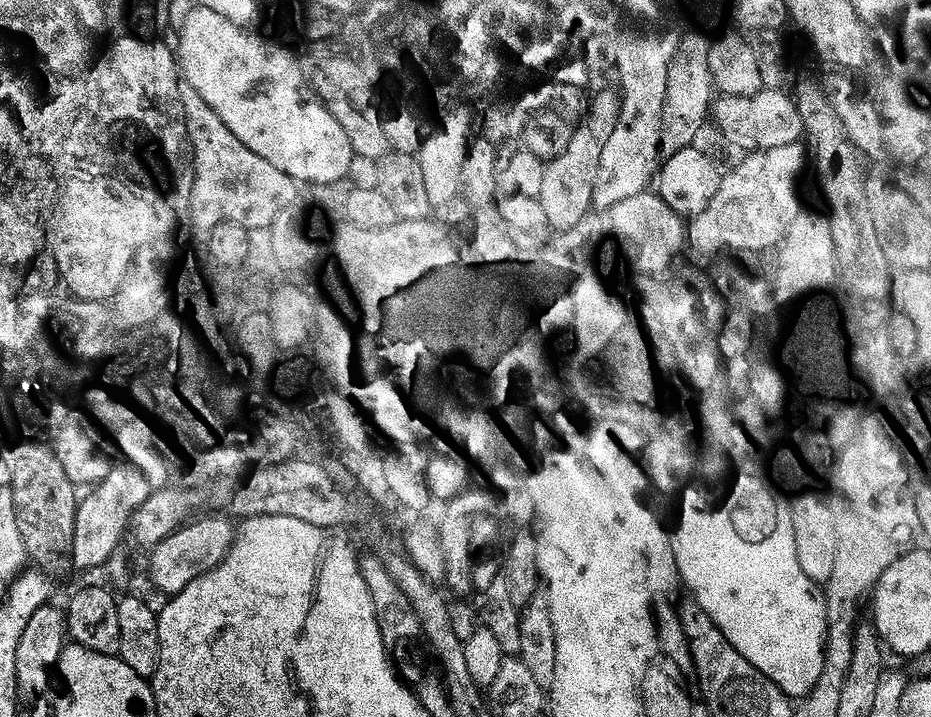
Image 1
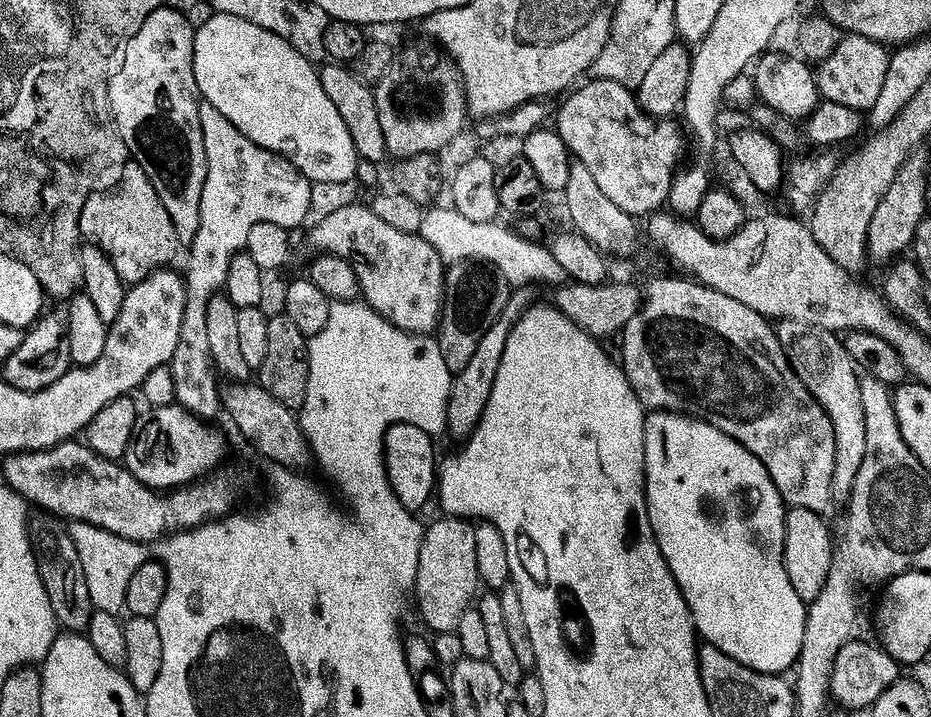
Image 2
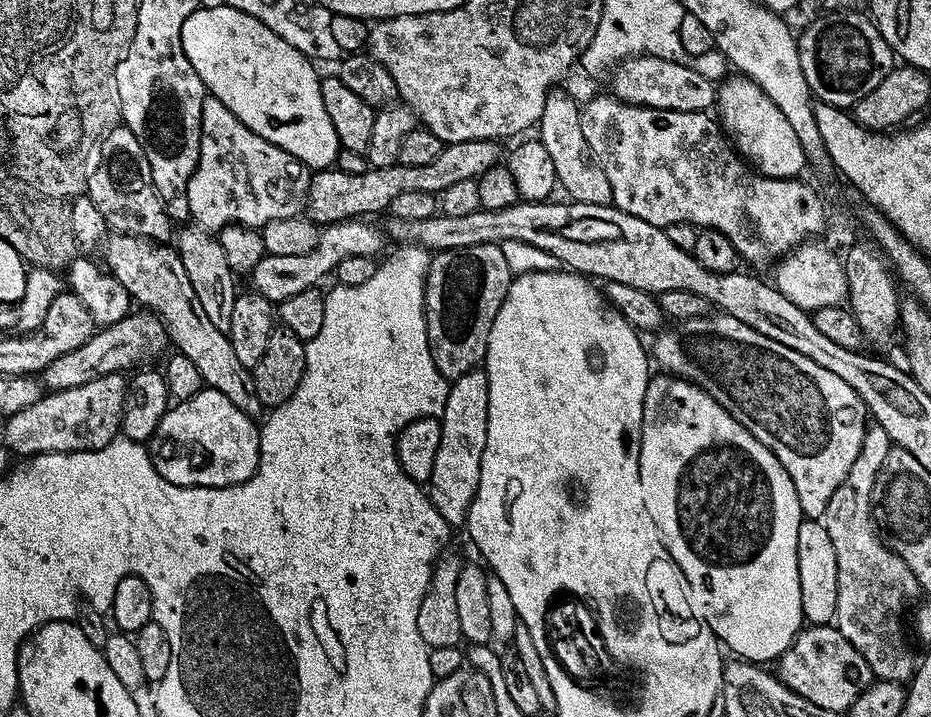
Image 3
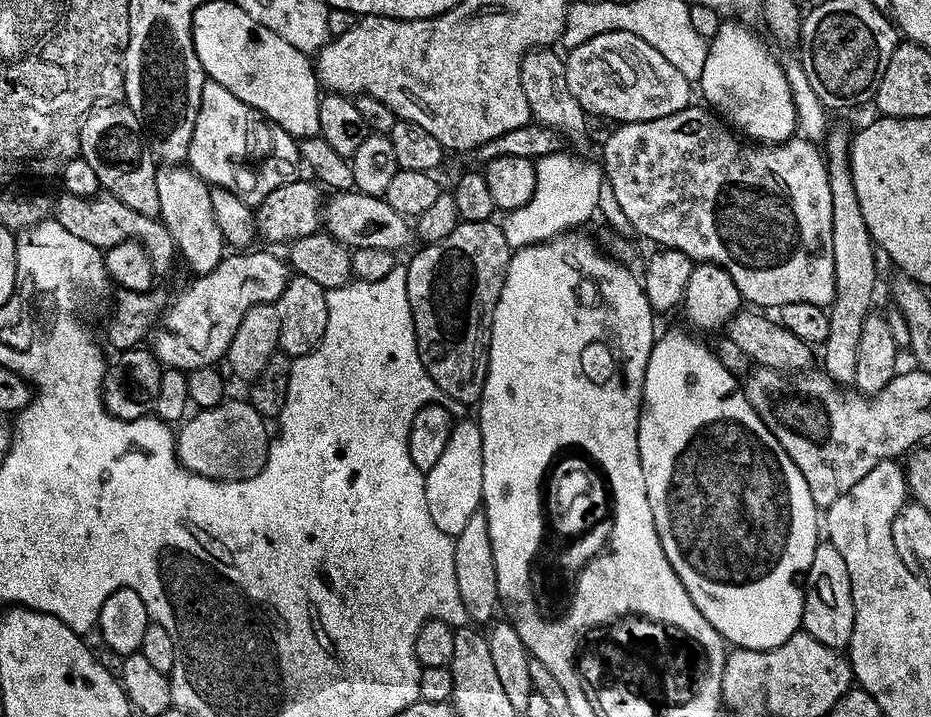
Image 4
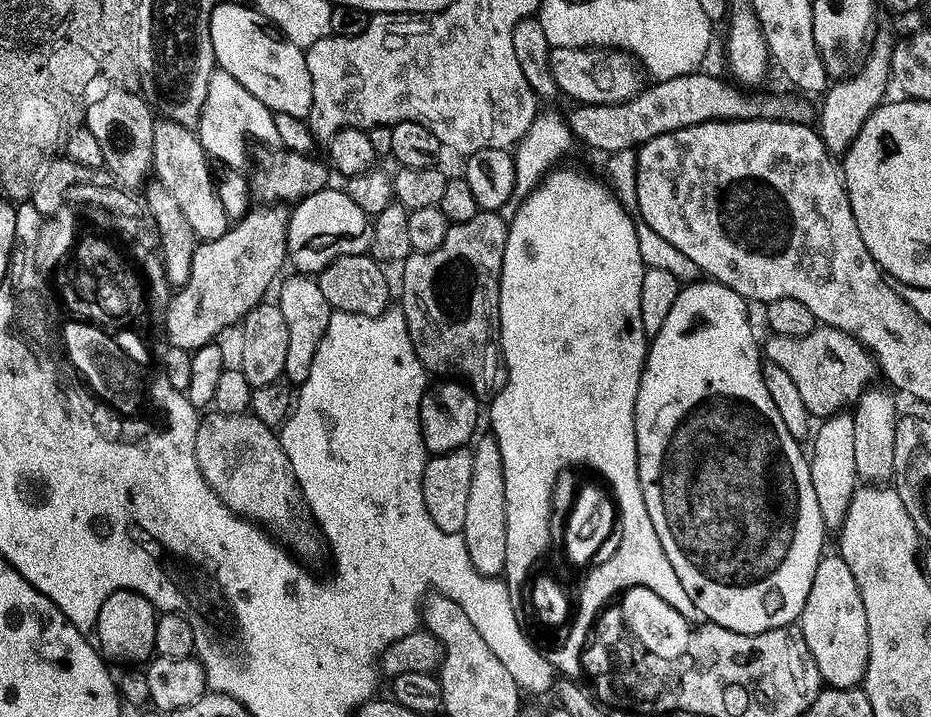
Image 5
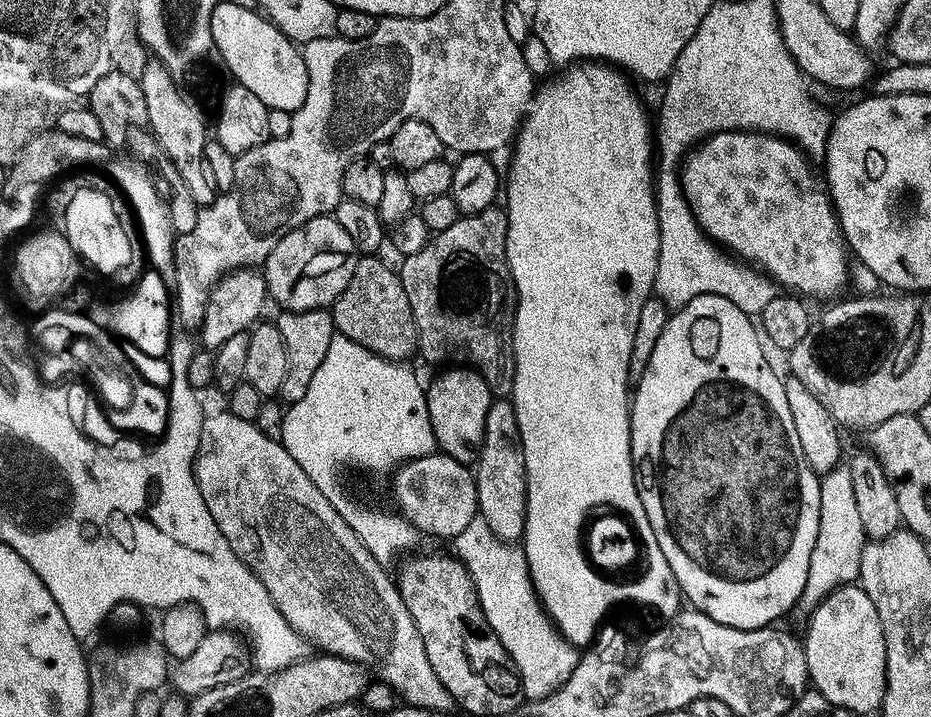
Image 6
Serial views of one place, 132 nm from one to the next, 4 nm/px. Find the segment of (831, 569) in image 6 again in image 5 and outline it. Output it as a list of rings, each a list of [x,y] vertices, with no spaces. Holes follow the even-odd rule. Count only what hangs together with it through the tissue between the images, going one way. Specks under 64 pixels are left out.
[[[849,411],[836,412],[825,417],[816,436],[813,435],[814,448],[808,465],[810,466],[810,482],[814,486],[814,495],[818,497],[818,506],[822,510],[824,527],[828,530],[838,530],[844,524],[846,510],[850,510],[850,502],[858,487],[856,475],[855,429],[852,413]]]

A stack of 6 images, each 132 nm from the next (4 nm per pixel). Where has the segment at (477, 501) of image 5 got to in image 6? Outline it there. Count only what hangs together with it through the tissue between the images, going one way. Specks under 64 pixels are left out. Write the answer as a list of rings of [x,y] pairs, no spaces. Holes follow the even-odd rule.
[[[508,398],[493,399],[486,414],[484,445],[474,464],[478,514],[502,541],[516,542],[524,535],[526,526],[526,466],[520,450],[520,435],[512,401]]]

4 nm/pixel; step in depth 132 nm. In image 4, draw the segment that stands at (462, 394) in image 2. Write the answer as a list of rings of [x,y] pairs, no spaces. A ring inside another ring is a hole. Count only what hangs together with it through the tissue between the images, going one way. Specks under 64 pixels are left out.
[[[468,420],[453,423],[450,442],[446,442],[446,450],[438,457],[438,462],[426,473],[426,506],[430,510],[430,518],[434,518],[434,526],[442,530],[442,534],[455,538],[462,534],[462,530],[474,518],[476,512],[481,511],[484,495],[482,494],[482,430],[479,423]]]

